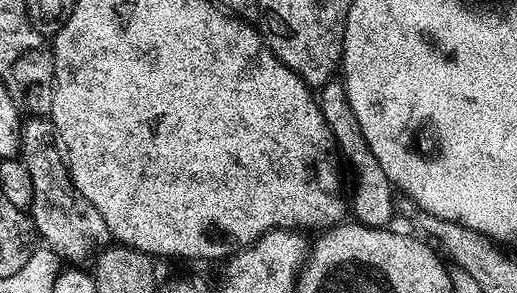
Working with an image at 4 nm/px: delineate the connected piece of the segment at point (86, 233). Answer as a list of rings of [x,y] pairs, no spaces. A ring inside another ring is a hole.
[[[29,117],[22,124],[19,159],[27,167],[27,175],[31,175],[31,216],[36,236],[40,240],[42,237],[45,240],[42,242],[62,262],[92,262],[110,244],[111,234],[107,223],[103,223],[103,215],[95,211],[93,204],[77,190],[69,178],[69,167],[57,135],[53,132],[52,120]]]

